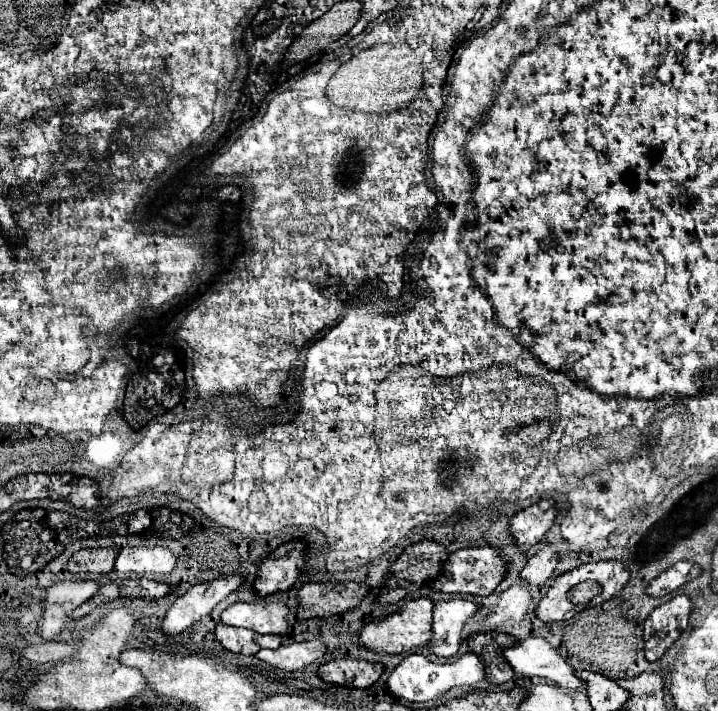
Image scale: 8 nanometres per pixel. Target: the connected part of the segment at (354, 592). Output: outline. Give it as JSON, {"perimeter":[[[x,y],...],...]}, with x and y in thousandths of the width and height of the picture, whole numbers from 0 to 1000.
{"perimeter":[[[426,819],[418,830],[418,852],[415,869],[451,869],[493,858],[504,841],[513,835],[510,821],[479,819],[479,821],[460,821],[460,819]]]}

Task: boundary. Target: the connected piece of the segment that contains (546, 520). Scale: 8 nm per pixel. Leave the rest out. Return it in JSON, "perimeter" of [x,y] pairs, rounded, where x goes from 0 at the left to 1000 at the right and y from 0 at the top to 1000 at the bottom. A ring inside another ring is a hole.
{"perimeter":[[[752,703],[710,731],[710,748],[721,768],[733,768],[733,776],[738,768],[747,768],[760,748],[769,743],[774,731],[774,706],[772,703]]]}

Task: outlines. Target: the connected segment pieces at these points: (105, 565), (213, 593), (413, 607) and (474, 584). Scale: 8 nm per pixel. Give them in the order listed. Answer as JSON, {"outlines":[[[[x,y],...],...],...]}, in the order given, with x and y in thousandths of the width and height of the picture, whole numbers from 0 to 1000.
{"outlines":[[[[153,768],[153,771],[117,771],[100,779],[95,790],[97,805],[156,805],[159,802],[159,788],[164,782],[167,771]]],[[[315,810],[267,824],[256,838],[251,838],[240,850],[226,875],[226,886],[231,892],[251,892],[265,878],[292,864],[309,841],[323,835],[337,821],[337,816],[340,816],[337,810]]],[[[599,841],[574,844],[557,861],[543,864],[532,872],[518,872],[510,880],[504,880],[501,903],[521,917],[540,917],[540,920],[557,920],[582,909],[593,909],[602,895],[602,858],[604,847]]],[[[688,768],[646,771],[646,774],[627,779],[627,785],[616,796],[613,810],[602,819],[602,827],[613,833],[682,838],[691,830],[691,824],[705,813],[705,805],[708,805],[708,793],[699,785],[699,771],[688,771]]]]}

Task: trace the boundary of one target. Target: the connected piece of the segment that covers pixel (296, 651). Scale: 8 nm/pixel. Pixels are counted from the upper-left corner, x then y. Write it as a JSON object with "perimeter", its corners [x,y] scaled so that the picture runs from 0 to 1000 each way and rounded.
{"perimeter":[[[432,900],[432,903],[390,909],[387,914],[362,914],[357,925],[393,942],[418,942],[446,928],[451,920],[454,920],[454,906],[448,906],[448,900]]]}

